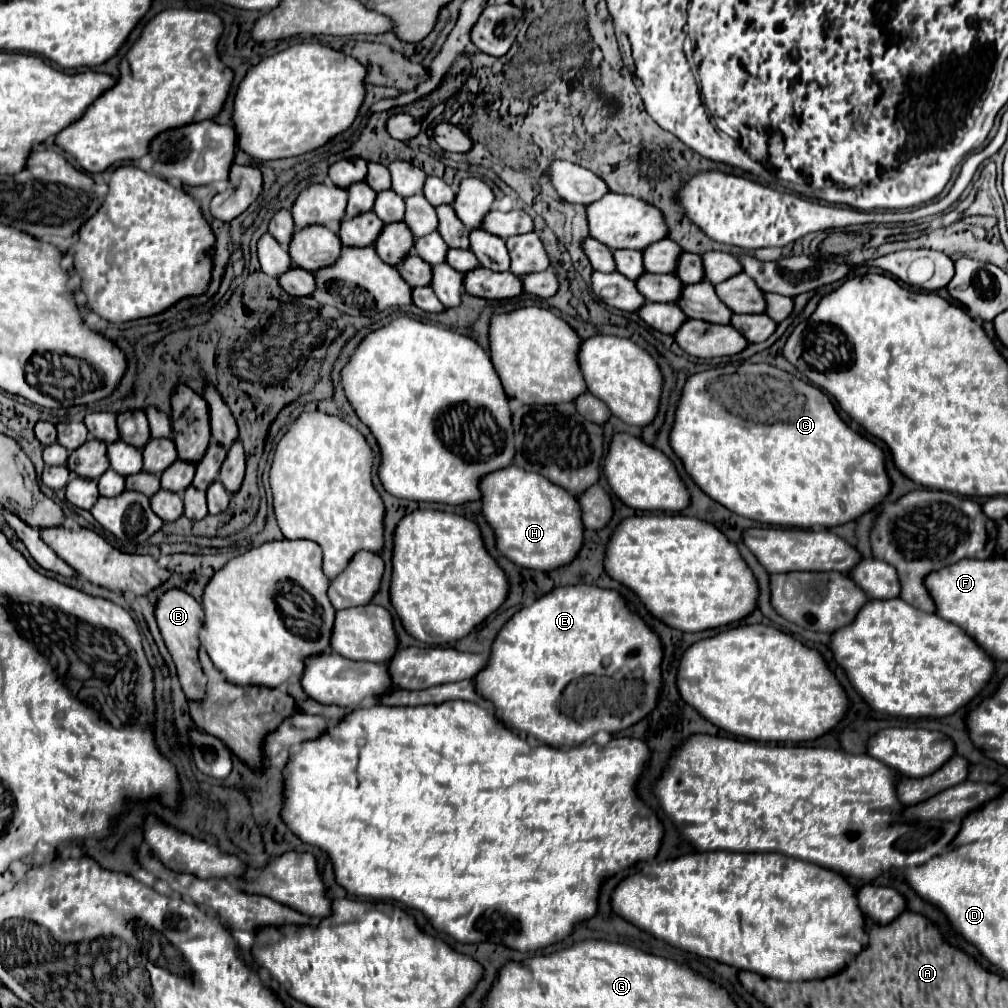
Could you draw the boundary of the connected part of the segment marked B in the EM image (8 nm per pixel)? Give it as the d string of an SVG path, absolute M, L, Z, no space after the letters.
M170 587L154 603L154 617L158 623L160 635L164 639L164 645L166 645L166 649L172 655L172 661L176 665L182 691L186 693L188 699L202 699L206 679L204 679L204 673L202 673L200 663L198 663L200 641L196 637L196 631L198 631L200 621L202 621L202 605L194 597L190 597L186 591L178 589L178 587Z

